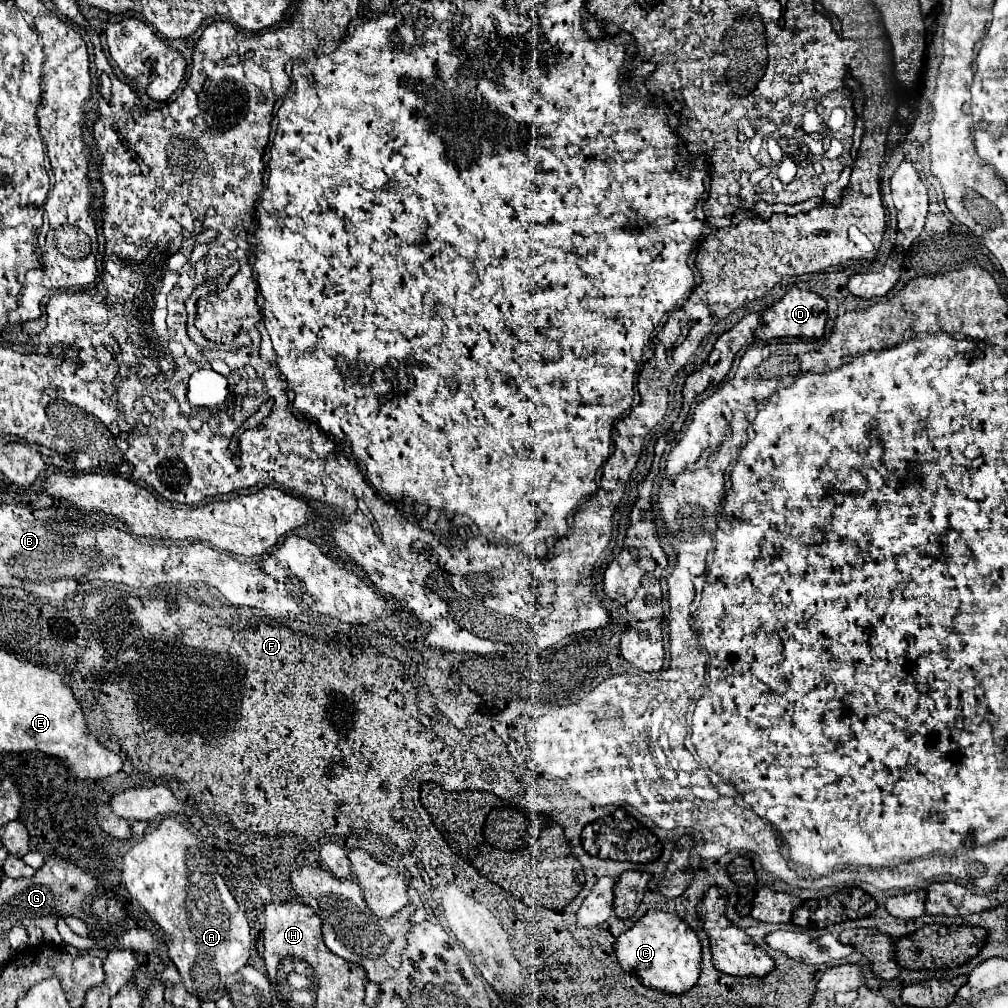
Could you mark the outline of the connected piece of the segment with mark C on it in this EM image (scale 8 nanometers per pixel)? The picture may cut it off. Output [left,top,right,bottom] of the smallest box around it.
[613,910,701,994]

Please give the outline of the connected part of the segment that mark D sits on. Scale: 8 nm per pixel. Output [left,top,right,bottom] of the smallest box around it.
[739,288,827,342]

